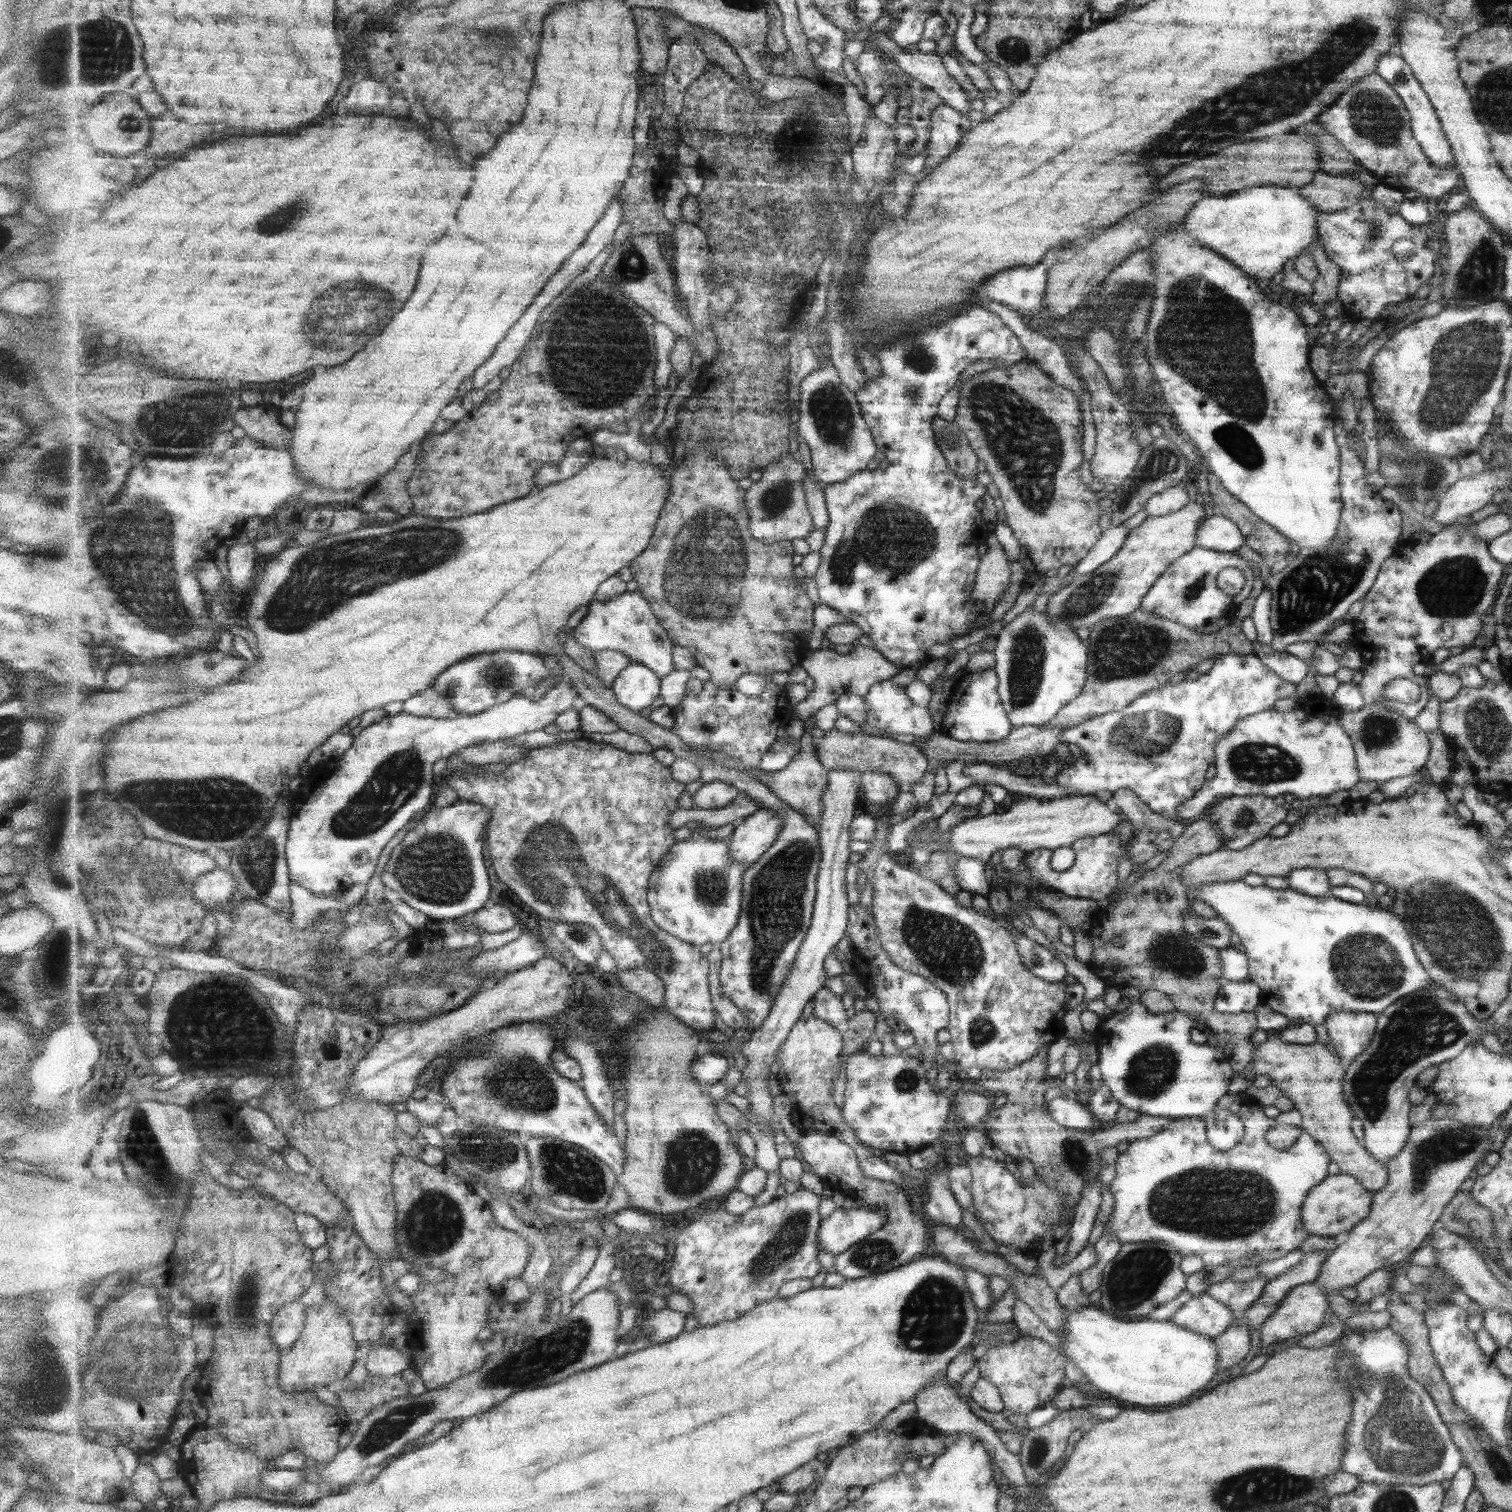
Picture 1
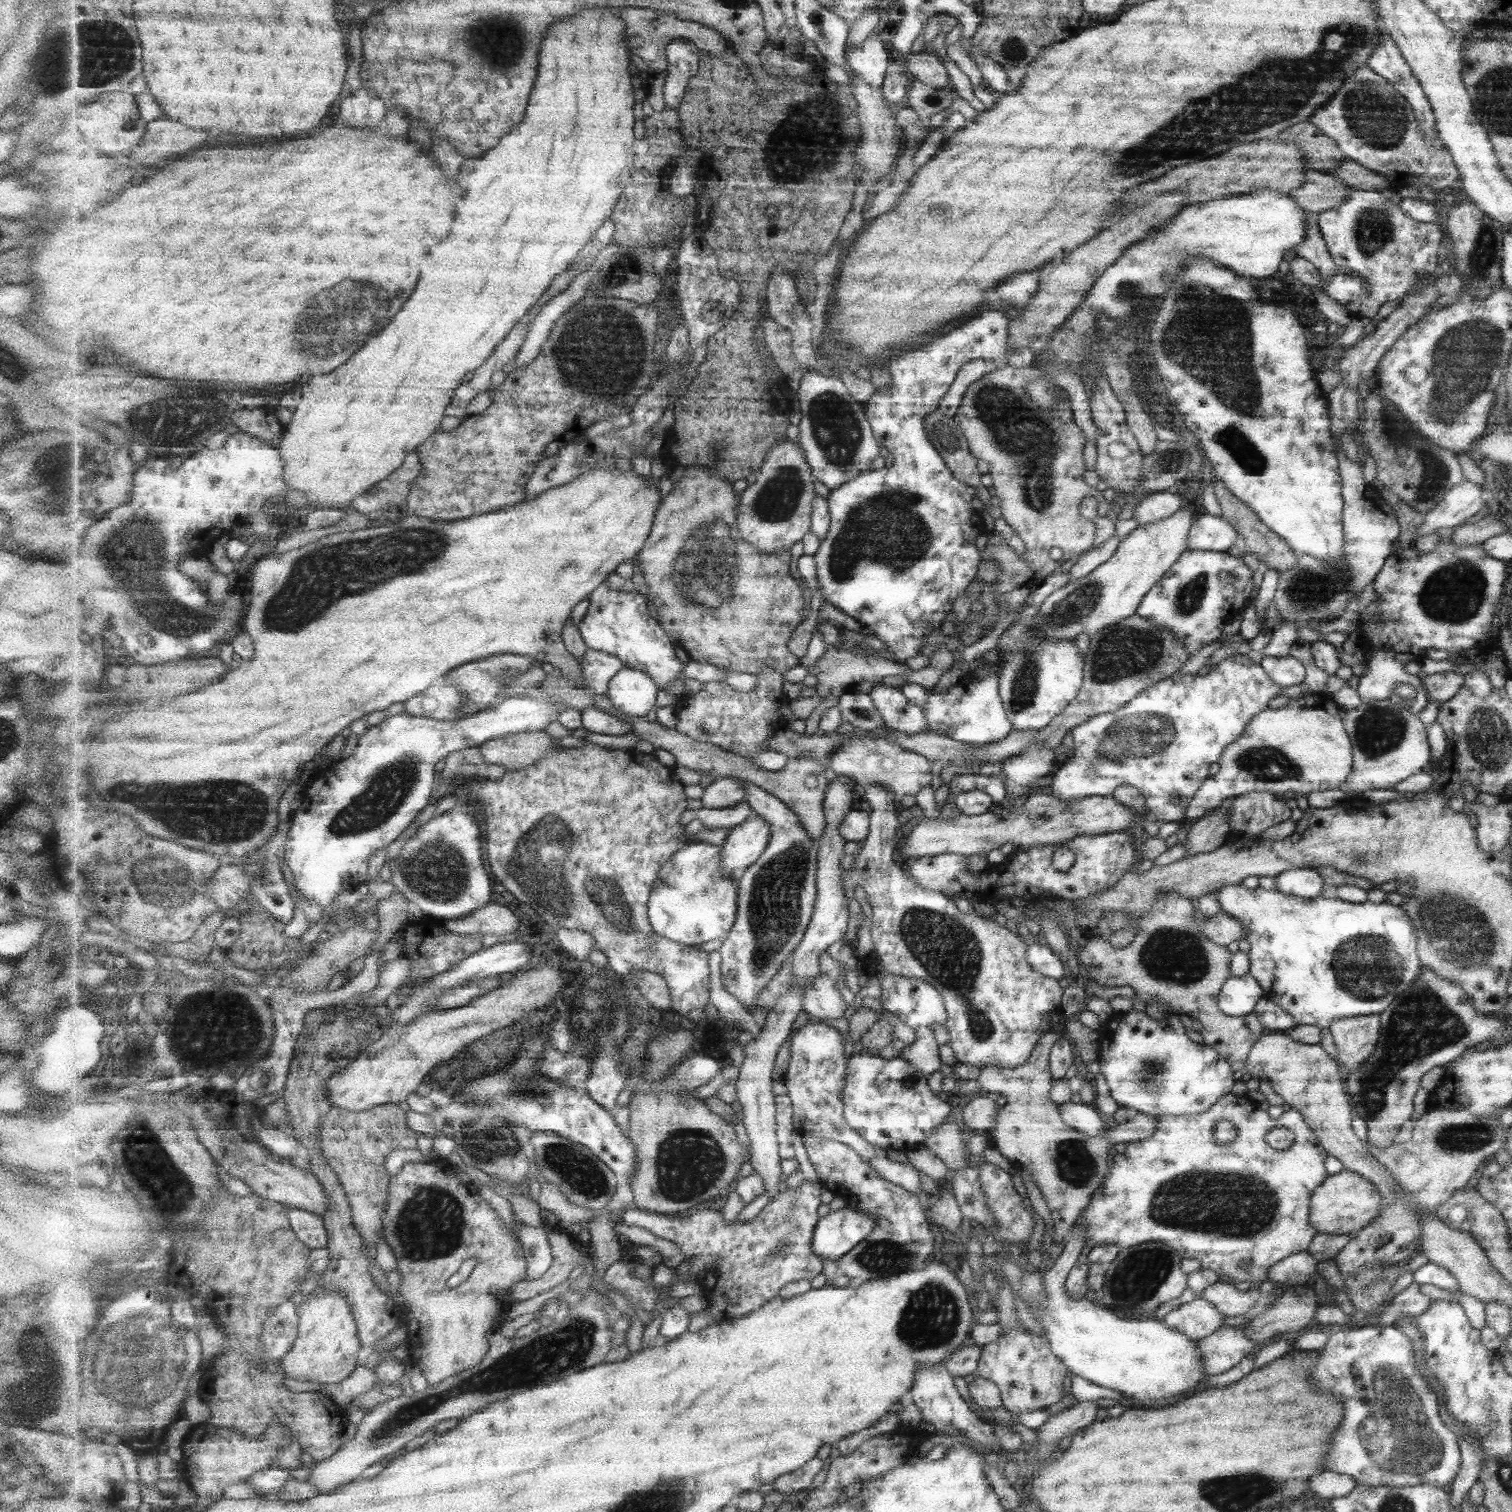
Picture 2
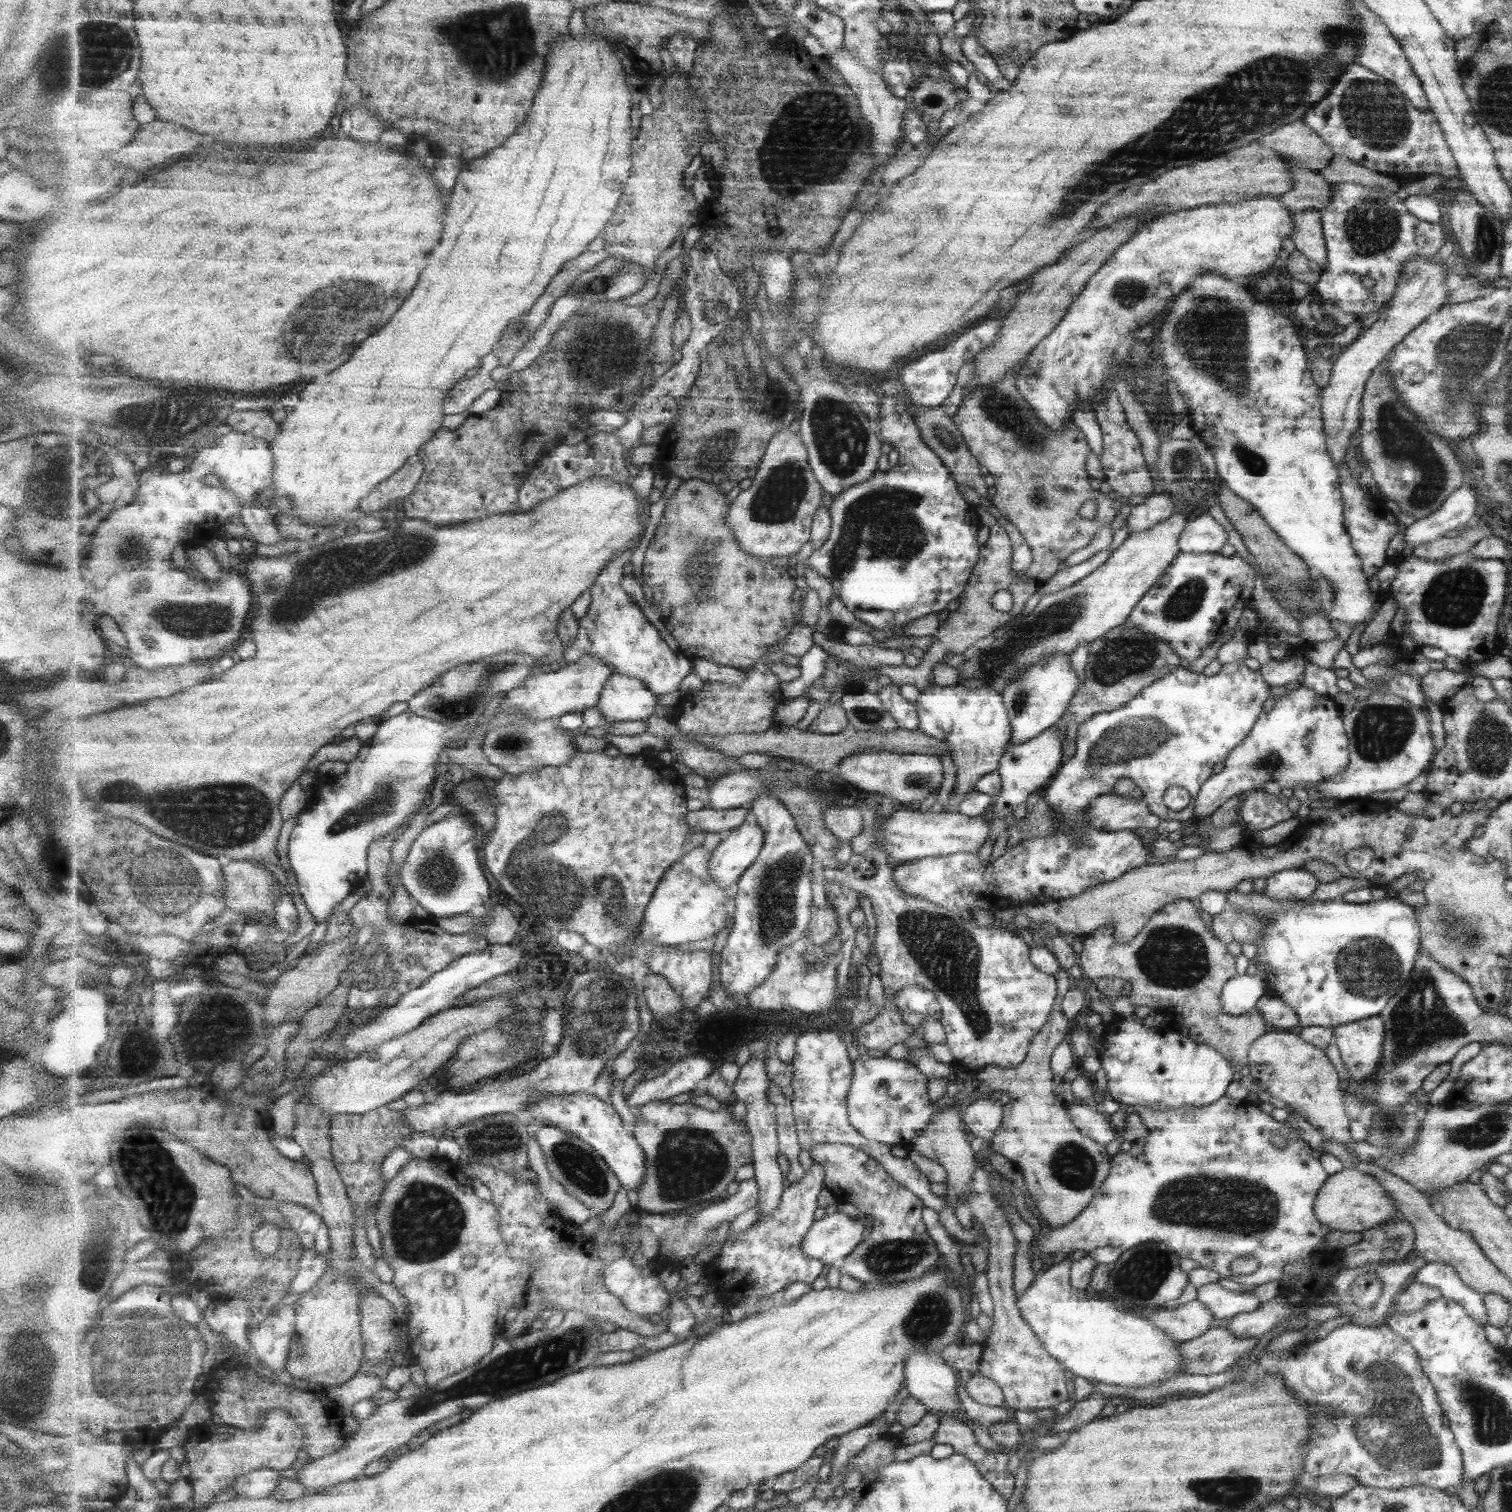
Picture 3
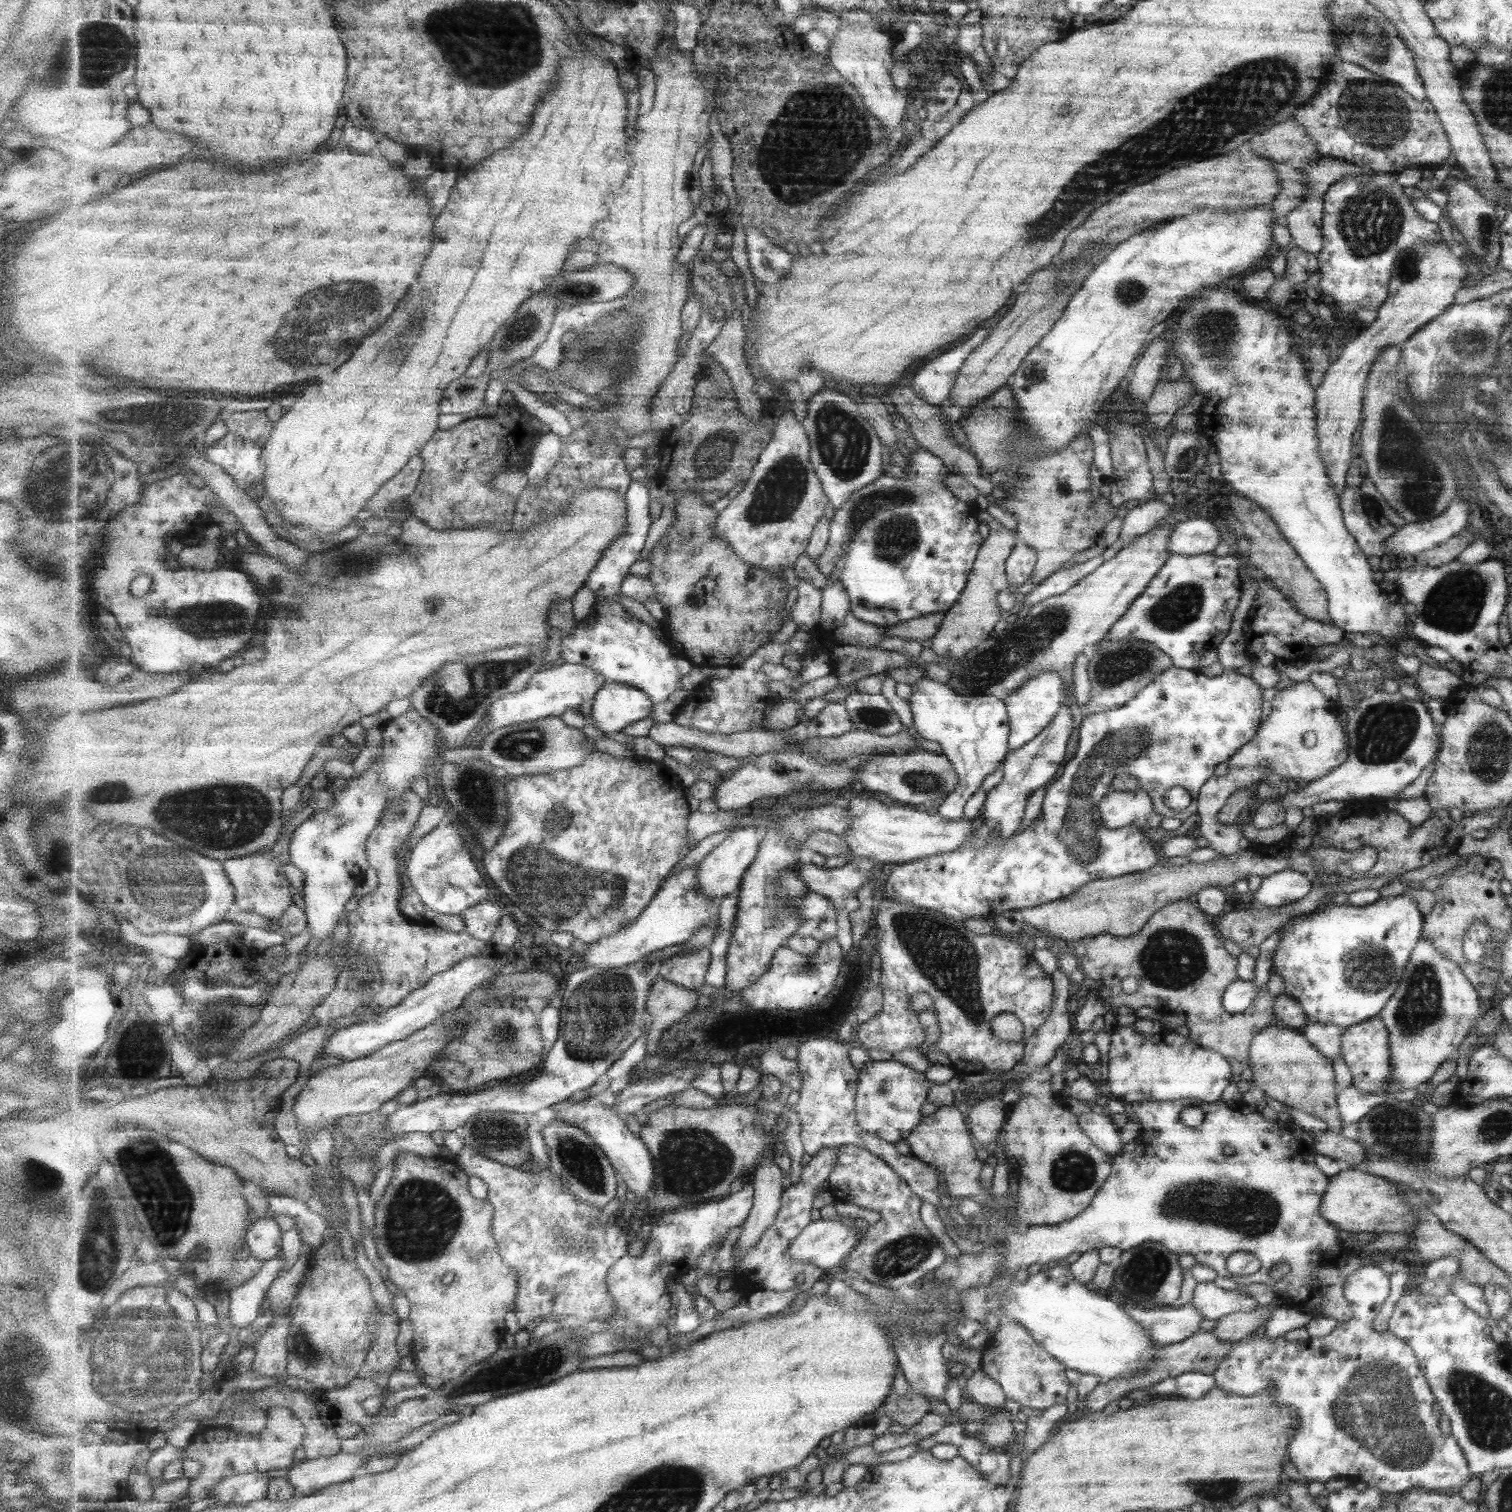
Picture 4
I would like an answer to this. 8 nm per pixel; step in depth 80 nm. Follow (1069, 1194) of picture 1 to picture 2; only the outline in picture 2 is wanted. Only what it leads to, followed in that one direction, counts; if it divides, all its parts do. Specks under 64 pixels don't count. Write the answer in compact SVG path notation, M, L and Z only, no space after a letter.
M1054 1016L1050 1021L1050 1030L1048 1030L1034 1046L1033 1052L1027 1057L1022 1065L1015 1068L997 1068L981 1067L979 1068L979 1079L982 1087L986 1091L997 1092L1003 1098L1003 1106L997 1110L995 1126L991 1128L989 1137L991 1145L997 1148L1010 1162L1019 1170L1027 1170L1031 1174L1031 1181L1039 1190L1049 1213L1053 1220L1053 1237L1054 1245L1061 1246L1063 1240L1068 1236L1079 1216L1085 1210L1094 1195L1094 1190L1098 1188L1104 1180L1105 1164L1109 1156L1107 1155L1109 1146L1122 1141L1123 1144L1144 1140L1147 1136L1154 1134L1155 1120L1141 1113L1131 1113L1128 1121L1123 1124L1112 1124L1107 1130L1100 1134L1100 1137L1088 1137L1079 1131L1065 1126L1059 1118L1058 1105L1053 1103L1048 1097L1049 1088L1052 1085L1053 1078L1048 1071L1048 1054L1051 1046L1062 1036L1064 1026L1063 1018Z

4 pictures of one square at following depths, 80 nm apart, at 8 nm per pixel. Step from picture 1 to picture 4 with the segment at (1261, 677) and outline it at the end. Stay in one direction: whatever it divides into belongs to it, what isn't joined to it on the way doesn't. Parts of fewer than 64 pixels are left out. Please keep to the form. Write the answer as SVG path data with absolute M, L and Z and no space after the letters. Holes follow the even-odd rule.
M1187 669L1165 670L1138 690L1124 706L1083 716L1077 730L1077 748L1073 758L1065 762L1055 783L1045 786L1040 814L1023 831L1011 834L1007 839L1001 839L1000 834L992 838L991 828L982 824L976 828L973 839L955 852L894 866L884 879L883 897L962 921L977 917L992 918L994 914L1066 898L1089 881L1122 877L1159 863L1152 844L1137 828L1125 826L1109 830L1104 827L1096 813L1097 802L1110 790L1113 777L1127 774L1137 780L1143 791L1147 791L1154 811L1162 818L1170 816L1184 821L1195 814L1199 788L1214 775L1215 766L1226 762L1235 750L1255 736L1261 718L1261 692L1262 688L1251 677L1241 675L1235 669L1223 669L1219 676L1210 678ZM1175 786L1189 793L1190 803L1180 811L1166 811L1163 795Z

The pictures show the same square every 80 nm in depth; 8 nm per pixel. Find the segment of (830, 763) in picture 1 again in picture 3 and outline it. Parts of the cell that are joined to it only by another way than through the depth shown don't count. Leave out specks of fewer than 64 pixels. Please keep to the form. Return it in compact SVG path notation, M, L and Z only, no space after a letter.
M885 749L863 750L843 759L839 766L839 779L848 781L865 792L893 799L900 806L913 800L922 801L935 790L939 792L947 773L943 772L943 763L947 760L923 754L899 754Z

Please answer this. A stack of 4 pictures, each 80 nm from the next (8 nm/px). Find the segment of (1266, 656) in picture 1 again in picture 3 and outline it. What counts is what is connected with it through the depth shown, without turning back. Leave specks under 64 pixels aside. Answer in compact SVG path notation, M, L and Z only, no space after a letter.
M1294 654L1283 660L1271 659L1260 665L1257 672L1267 686L1285 686L1297 680L1303 674L1304 660L1300 654Z

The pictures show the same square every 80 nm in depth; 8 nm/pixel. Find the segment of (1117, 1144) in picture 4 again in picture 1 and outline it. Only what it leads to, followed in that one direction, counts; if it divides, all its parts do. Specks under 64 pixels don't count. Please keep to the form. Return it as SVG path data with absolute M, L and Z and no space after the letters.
M1064 1095L1046 1102L1047 1112L1059 1125L1085 1134L1095 1132L1093 1117L1087 1107Z

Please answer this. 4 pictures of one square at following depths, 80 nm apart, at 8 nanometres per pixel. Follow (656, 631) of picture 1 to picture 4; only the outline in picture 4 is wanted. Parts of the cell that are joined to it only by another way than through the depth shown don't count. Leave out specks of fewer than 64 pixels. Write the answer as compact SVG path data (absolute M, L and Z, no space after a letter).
M648 475L647 482L633 481L624 494L628 511L626 532L605 551L586 582L586 586L596 594L597 604L591 616L579 623L575 634L561 636L559 653L566 663L590 666L607 681L643 689L651 702L659 704L667 701L675 690L681 689L683 676L693 670L694 664L689 659L676 657L673 646L669 646L649 623L637 618L620 603L623 581L629 575L629 568L641 559L652 527L650 479L651 475Z

